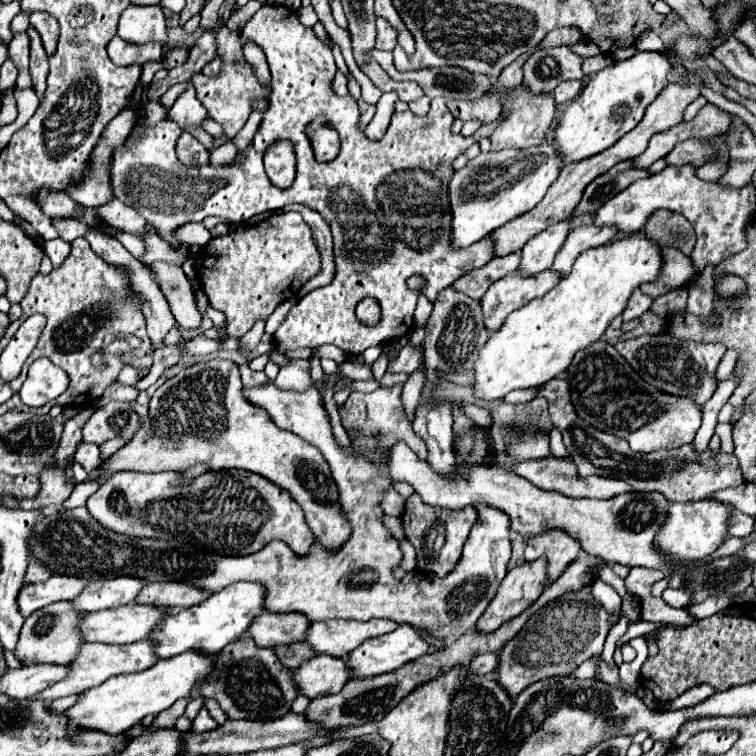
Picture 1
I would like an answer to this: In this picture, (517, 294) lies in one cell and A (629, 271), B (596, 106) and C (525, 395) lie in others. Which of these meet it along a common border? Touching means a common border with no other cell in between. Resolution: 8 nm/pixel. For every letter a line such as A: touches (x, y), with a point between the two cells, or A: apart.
A: touches (526, 304)
B: apart
C: apart

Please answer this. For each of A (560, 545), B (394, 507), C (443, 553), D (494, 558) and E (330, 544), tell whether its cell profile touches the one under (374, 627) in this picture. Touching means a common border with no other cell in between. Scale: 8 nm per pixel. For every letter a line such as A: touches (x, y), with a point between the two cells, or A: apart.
A: apart
B: apart
C: apart
D: touches (356, 620)
E: apart

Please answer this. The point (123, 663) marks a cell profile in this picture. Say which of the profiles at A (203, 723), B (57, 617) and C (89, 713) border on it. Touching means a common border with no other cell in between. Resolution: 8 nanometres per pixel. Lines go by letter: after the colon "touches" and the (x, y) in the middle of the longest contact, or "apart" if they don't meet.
A: apart
B: touches (75, 655)
C: touches (118, 675)

